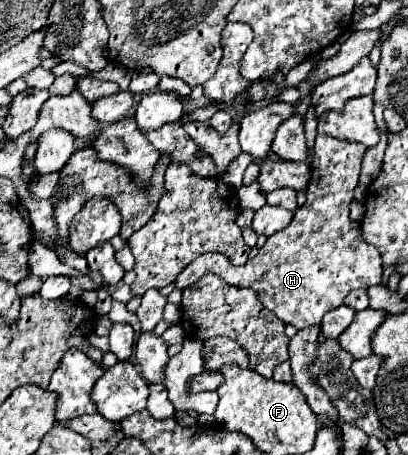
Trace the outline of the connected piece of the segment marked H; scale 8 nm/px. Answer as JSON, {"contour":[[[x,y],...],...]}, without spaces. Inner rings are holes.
{"contour":[[[317,135],[307,203],[295,211],[295,219],[283,231],[273,233],[243,267],[235,267],[221,253],[203,253],[175,279],[175,287],[185,289],[205,273],[217,273],[229,285],[251,287],[257,299],[285,325],[303,329],[321,323],[327,311],[343,305],[349,291],[381,285],[381,255],[363,241],[361,227],[349,219],[349,203],[353,201],[365,151],[367,147],[361,143]]]}

